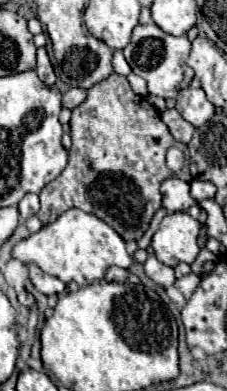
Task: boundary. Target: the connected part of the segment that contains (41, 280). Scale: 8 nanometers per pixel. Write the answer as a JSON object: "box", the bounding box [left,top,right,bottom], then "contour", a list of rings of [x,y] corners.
{"box":[28,263,66,295],"contour":[[[30,263],[30,265],[28,265],[28,271],[30,271],[30,281],[32,281],[32,285],[34,285],[40,293],[44,293],[44,295],[64,293],[66,285],[64,285],[60,279],[52,277],[52,275],[48,275],[48,273],[44,273],[38,265]]]}

